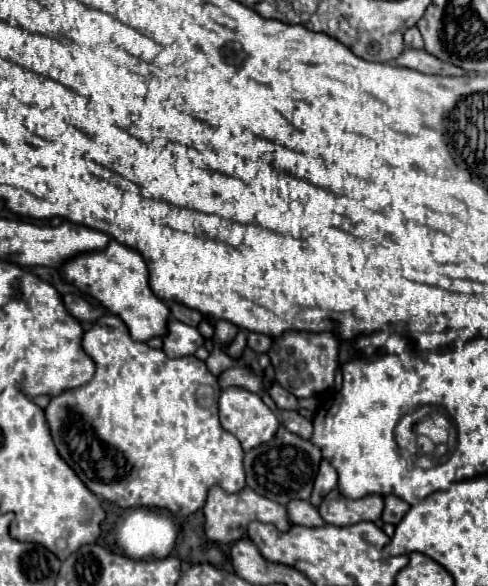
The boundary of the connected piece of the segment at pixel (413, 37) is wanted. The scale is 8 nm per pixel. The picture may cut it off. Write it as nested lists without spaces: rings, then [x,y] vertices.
[[[416,26],[406,30],[406,34],[404,34],[404,44],[406,44],[408,48],[424,48],[424,40],[420,38],[420,30],[416,30]]]

